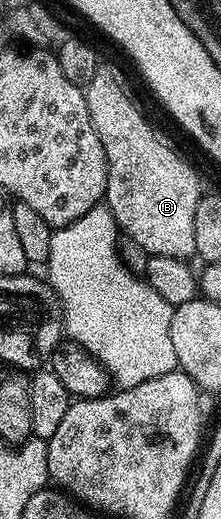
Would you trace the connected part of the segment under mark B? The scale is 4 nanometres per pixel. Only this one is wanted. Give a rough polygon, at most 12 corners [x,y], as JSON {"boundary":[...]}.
{"boundary":[[112,68],[84,97],[105,203],[148,256],[191,261],[196,172]]}

